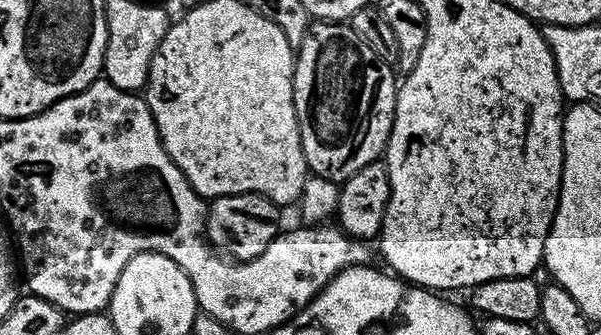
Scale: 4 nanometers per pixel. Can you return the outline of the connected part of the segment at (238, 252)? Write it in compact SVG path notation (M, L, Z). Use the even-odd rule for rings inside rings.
M255 192L215 196L206 209L206 239L215 252L229 259L251 260L264 254L268 242L280 235L278 212L279 205Z

